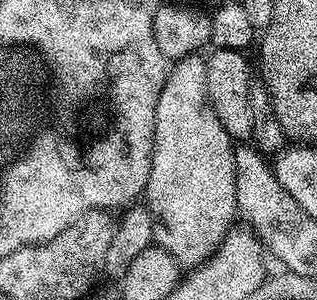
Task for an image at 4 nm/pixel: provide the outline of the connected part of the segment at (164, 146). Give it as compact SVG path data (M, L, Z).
M191 55L177 60L167 70L164 86L158 95L158 107L154 119L154 139L150 159L150 179L142 194L154 219L153 242L176 257L181 267L195 267L215 253L224 242L228 230L237 220L236 192L234 191L234 142L231 135L214 115L206 91L206 60Z

